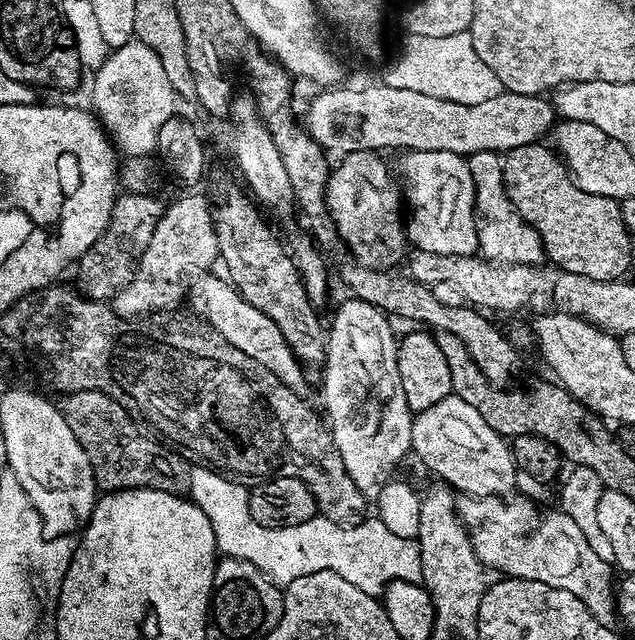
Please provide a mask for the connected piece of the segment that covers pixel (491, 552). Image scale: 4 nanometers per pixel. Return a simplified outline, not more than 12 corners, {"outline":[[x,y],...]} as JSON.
{"outline":[[528,498],[455,499],[478,560],[618,614],[613,563]]}

